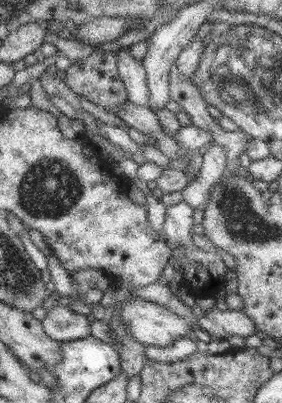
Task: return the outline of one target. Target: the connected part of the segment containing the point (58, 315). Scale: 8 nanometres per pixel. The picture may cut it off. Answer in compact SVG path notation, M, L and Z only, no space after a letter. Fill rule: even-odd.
M64 305L49 306L42 327L49 338L59 343L84 339L91 334L91 317L77 313Z

